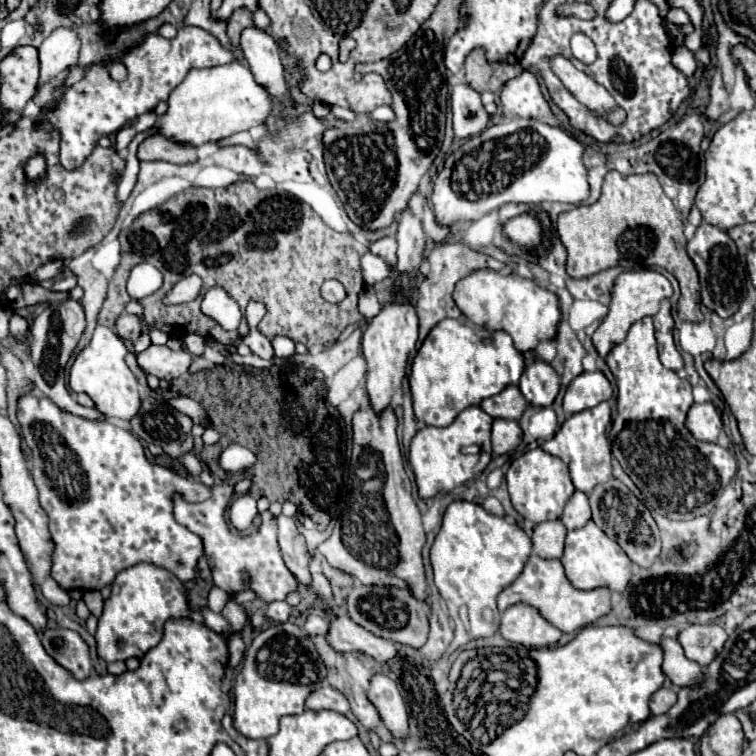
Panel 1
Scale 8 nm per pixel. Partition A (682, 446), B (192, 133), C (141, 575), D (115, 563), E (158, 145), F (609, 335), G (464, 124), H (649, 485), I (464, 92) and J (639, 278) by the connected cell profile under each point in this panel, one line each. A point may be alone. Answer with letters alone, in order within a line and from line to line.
A H
B
C
D
E
F J
G I

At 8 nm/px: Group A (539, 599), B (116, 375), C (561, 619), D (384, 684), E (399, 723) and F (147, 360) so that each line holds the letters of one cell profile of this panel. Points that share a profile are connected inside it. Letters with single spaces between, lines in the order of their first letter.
A C
B
D E
F

